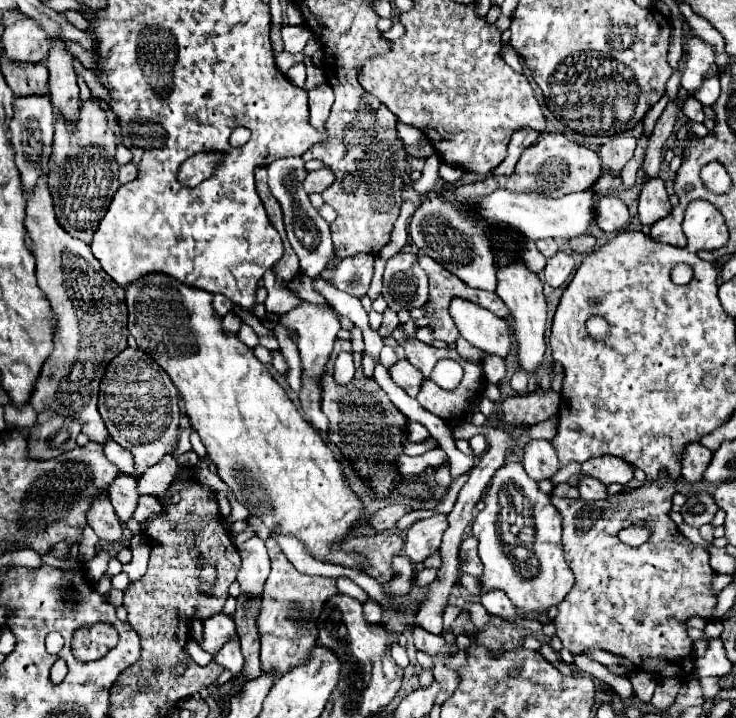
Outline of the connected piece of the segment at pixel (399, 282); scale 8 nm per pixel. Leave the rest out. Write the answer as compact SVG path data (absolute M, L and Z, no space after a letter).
M398 252L386 264L382 296L394 312L404 308L412 310L428 302L428 280L426 272L418 268L416 254Z

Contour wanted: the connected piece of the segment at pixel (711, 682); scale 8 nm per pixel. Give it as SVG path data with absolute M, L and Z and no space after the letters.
M704 677L700 678L700 686L704 692L704 698L714 698L718 694L718 677Z

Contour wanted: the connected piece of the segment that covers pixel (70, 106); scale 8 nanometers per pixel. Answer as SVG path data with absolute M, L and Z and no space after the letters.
M50 40L50 102L64 116L66 126L76 126L80 116L80 88L72 70L72 54L66 52L62 40Z

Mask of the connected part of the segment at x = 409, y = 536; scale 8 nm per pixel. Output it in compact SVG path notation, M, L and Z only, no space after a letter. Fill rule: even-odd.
M434 514L430 518L414 522L406 532L404 554L414 562L428 558L432 552L440 548L442 534L446 528L448 528L448 520L444 514Z

